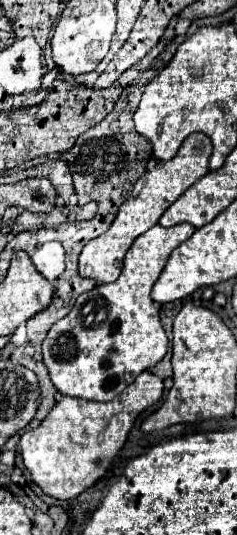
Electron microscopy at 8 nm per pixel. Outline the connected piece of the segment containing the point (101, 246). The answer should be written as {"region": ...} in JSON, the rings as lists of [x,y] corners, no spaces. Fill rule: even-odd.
{"region":[[[195,132],[191,136],[187,136],[179,148],[179,152],[167,160],[167,162],[157,162],[157,166],[149,172],[145,172],[141,176],[141,180],[135,182],[133,192],[129,196],[127,202],[121,204],[111,228],[107,232],[103,232],[101,236],[89,240],[83,248],[83,252],[79,254],[79,274],[85,278],[93,278],[99,284],[103,282],[113,282],[123,266],[123,258],[127,254],[127,250],[131,248],[131,244],[135,242],[135,238],[143,232],[147,232],[151,226],[155,226],[161,218],[161,214],[193,184],[197,182],[201,176],[207,174],[209,170],[209,156],[213,152],[211,140],[209,136],[205,136],[203,132]]]}

